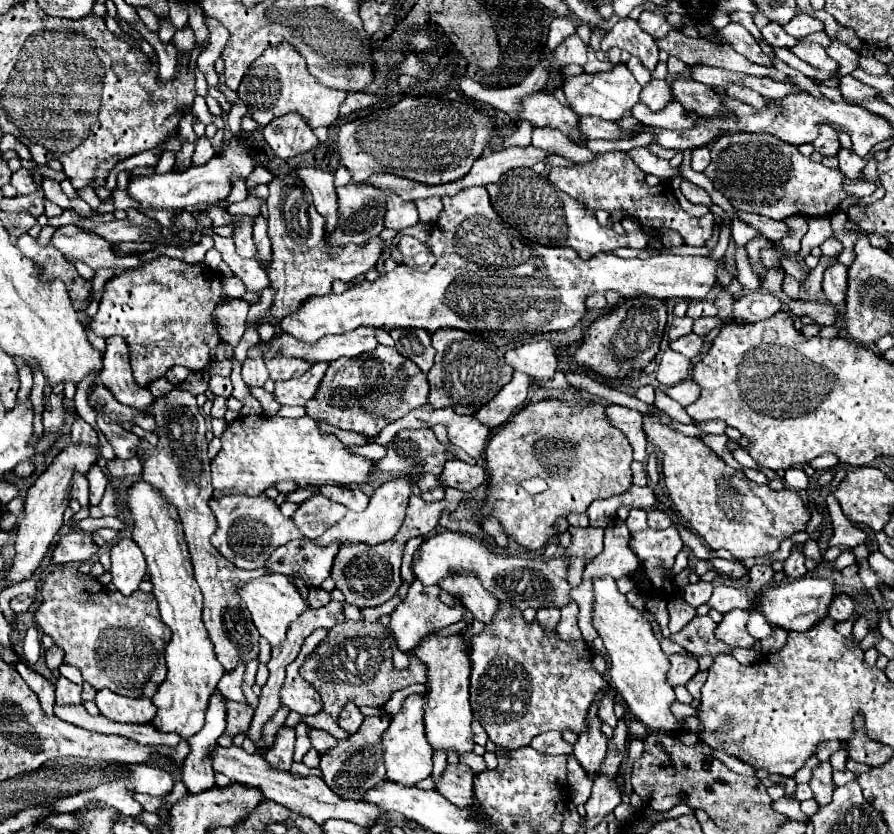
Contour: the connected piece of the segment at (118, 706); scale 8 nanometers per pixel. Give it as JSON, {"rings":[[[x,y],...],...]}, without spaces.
{"rings":[[[98,690],[94,698],[100,714],[114,720],[114,722],[132,722],[132,724],[146,724],[156,716],[156,706],[150,698],[128,698],[120,696],[112,690]]]}

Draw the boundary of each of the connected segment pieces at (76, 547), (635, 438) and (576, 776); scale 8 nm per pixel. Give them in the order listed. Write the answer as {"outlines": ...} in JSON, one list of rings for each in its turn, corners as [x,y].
{"outlines":[[[[68,532],[60,538],[54,548],[52,560],[54,564],[70,564],[70,562],[86,562],[98,552],[96,542],[88,534]]],[[[610,404],[608,406],[608,418],[614,426],[624,430],[628,434],[628,440],[632,442],[634,448],[634,460],[646,462],[648,450],[646,450],[646,436],[642,430],[642,416],[638,410],[620,406],[620,404]]],[[[566,754],[568,758],[568,788],[570,788],[570,798],[574,804],[586,804],[590,798],[594,780],[588,776],[588,772],[580,766],[574,754]]]]}

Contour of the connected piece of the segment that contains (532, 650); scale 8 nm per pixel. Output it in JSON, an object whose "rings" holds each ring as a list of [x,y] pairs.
{"rings":[[[500,606],[496,622],[486,626],[478,636],[472,638],[472,674],[470,674],[470,704],[474,718],[484,726],[490,740],[502,748],[520,748],[530,740],[548,730],[572,730],[580,734],[584,730],[584,718],[590,702],[604,688],[604,678],[590,666],[590,652],[584,640],[564,642],[558,634],[544,634],[540,626],[528,624],[518,610]]]}

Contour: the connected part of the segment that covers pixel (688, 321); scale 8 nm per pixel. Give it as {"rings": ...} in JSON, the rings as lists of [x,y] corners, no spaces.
{"rings":[[[674,316],[674,320],[672,320],[672,326],[670,326],[670,340],[676,340],[676,338],[680,338],[680,336],[686,336],[688,332],[692,332],[692,324],[694,324],[694,320],[690,318],[690,316],[684,316],[684,318],[676,318]]]}

